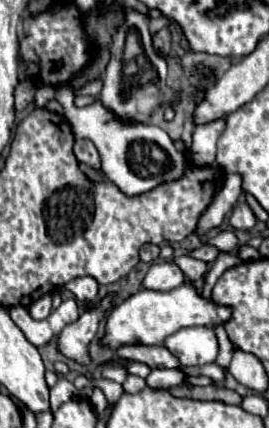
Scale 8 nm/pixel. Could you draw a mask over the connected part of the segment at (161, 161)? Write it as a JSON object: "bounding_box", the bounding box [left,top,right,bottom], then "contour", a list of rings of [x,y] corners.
{"bounding_box":[55,86,186,196],"contour":[[[60,86],[58,89],[55,99],[62,105],[63,115],[70,122],[74,136],[88,138],[94,142],[94,146],[100,154],[100,160],[102,160],[102,172],[124,194],[138,196],[142,192],[152,190],[154,186],[158,186],[162,182],[176,180],[182,176],[186,156],[174,148],[174,142],[162,128],[142,124],[142,122],[138,122],[138,124],[120,122],[124,118],[118,118],[118,114],[114,114],[110,108],[102,106],[100,98],[84,108],[76,107],[72,90],[67,86]]]}

